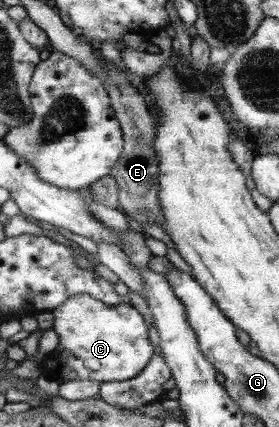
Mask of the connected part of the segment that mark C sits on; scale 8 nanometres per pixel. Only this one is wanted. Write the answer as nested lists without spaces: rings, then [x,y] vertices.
[[[86,293],[70,297],[60,307],[51,311],[54,315],[51,327],[59,335],[59,344],[56,348],[55,371],[47,372],[47,376],[58,383],[72,380],[90,380],[98,383],[112,381],[126,381],[136,377],[153,359],[154,347],[148,341],[148,324],[144,317],[136,311],[132,304],[118,304],[108,306],[97,298]]]

